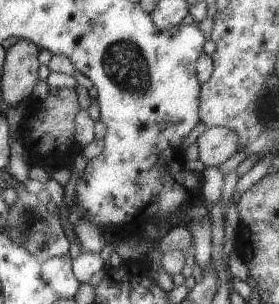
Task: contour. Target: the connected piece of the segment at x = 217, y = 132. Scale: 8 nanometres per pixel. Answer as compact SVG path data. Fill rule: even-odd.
M210 126L197 139L198 158L205 167L219 168L238 153L239 136L225 126Z

